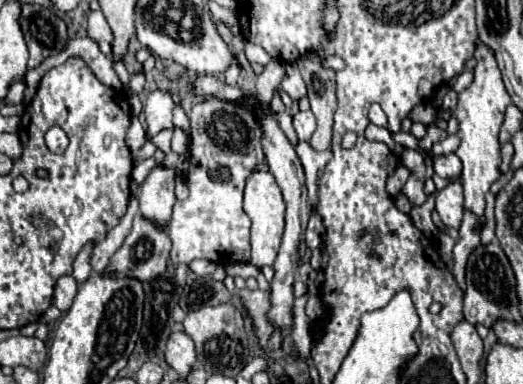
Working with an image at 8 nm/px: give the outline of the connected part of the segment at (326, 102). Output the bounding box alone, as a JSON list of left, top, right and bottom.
[298,52,336,150]

